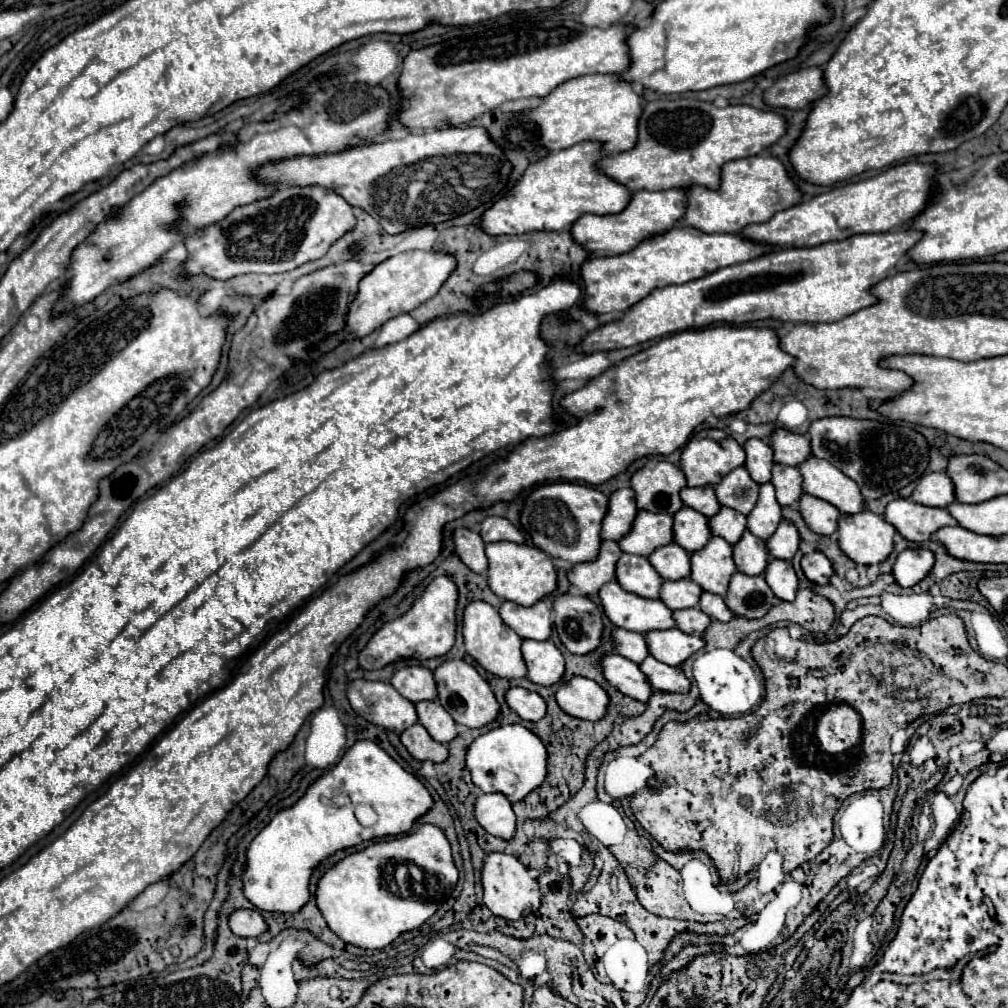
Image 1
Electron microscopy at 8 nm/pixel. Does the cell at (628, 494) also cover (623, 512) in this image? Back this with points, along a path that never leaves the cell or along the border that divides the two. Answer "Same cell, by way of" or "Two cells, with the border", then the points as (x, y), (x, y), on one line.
Same cell, by way of (617, 506)

